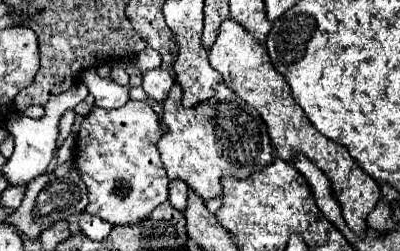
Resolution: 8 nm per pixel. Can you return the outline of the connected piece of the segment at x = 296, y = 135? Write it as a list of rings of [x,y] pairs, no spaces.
[[[227,19],[221,23],[217,41],[209,51],[209,63],[215,71],[221,73],[223,83],[235,95],[239,95],[239,99],[243,99],[247,105],[257,109],[257,113],[261,115],[261,119],[267,125],[271,145],[275,147],[277,155],[281,159],[285,159],[285,163],[293,163],[293,157],[301,153],[329,177],[331,189],[341,205],[341,215],[343,215],[345,223],[355,233],[365,235],[365,231],[367,231],[365,219],[373,211],[375,203],[381,199],[381,189],[379,189],[377,181],[359,169],[359,165],[351,159],[351,155],[345,147],[327,139],[311,125],[311,121],[305,117],[303,109],[289,95],[289,87],[287,87],[283,75],[277,73],[275,67],[271,65],[267,49],[261,47],[259,43],[255,43],[253,37],[239,23],[235,23],[233,19]]]

